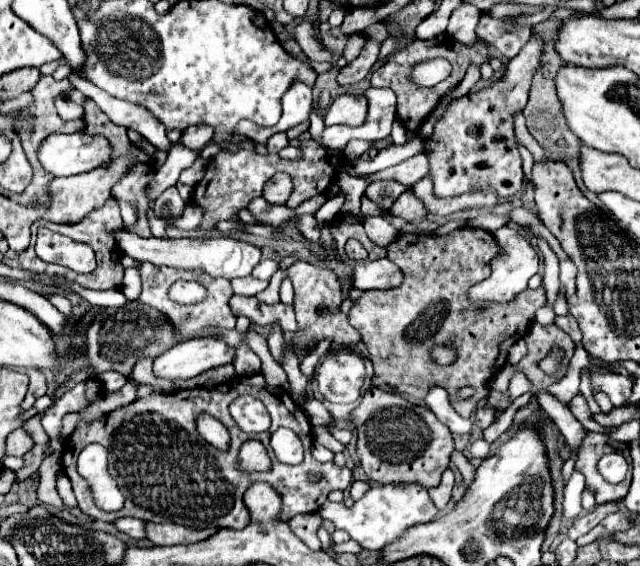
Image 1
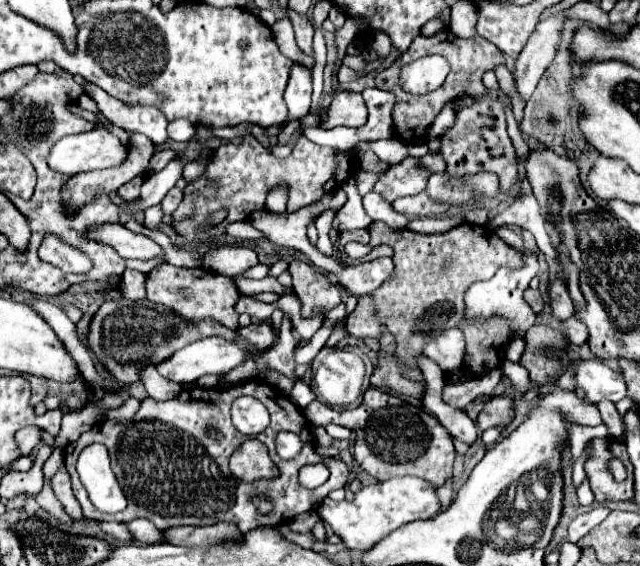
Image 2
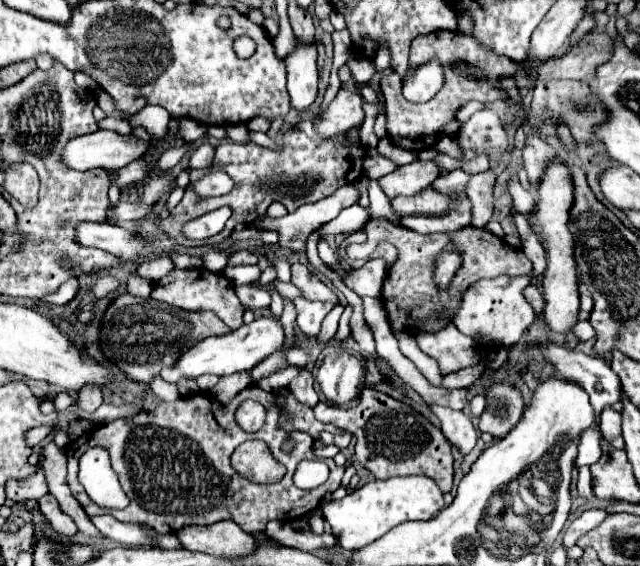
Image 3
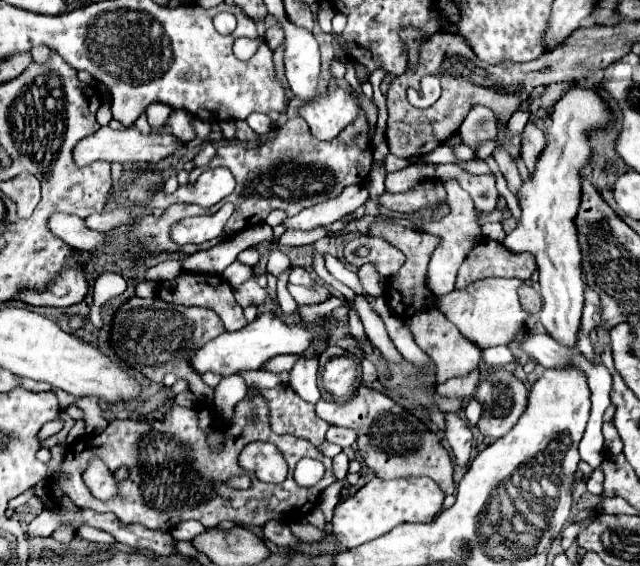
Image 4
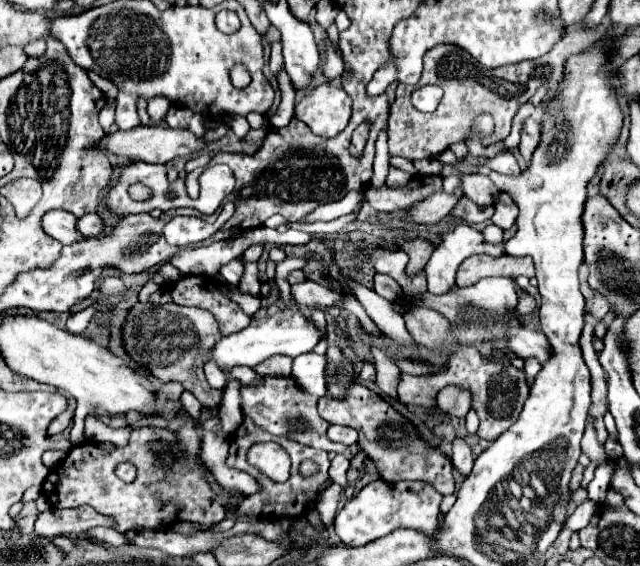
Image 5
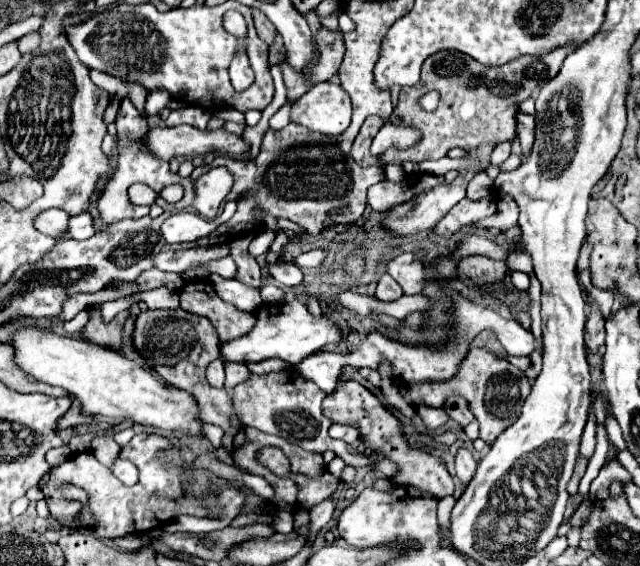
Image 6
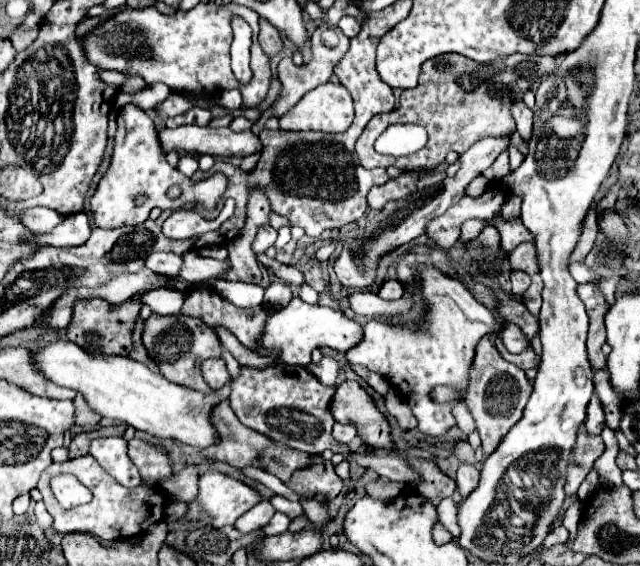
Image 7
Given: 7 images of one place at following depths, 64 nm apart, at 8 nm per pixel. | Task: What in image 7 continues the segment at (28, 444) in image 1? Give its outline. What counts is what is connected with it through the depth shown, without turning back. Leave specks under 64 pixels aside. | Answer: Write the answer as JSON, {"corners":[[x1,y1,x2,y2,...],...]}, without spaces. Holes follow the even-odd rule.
{"corners":[[78,394,78,396,74,398,74,408,76,408,76,416,74,416,76,426,96,426,96,424,102,420,94,410,90,412,90,408,86,406,82,394]]}

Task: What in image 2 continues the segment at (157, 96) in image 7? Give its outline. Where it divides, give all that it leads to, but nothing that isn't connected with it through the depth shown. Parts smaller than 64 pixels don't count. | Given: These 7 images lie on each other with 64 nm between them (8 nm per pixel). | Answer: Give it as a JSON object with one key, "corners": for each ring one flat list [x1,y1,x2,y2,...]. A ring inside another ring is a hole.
{"corners":[[84,84,84,92,98,104,100,112,114,124,124,128,126,132,140,132,148,136,156,146,166,144,166,118,160,110,152,106,128,106,112,96,108,96,102,88,94,84]]}

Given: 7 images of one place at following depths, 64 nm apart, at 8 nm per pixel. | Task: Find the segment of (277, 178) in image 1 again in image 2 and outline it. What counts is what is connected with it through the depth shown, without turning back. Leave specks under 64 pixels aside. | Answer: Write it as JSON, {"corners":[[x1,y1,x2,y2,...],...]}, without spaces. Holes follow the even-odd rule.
{"corners":[[278,184,270,188,266,197,266,210,275,214,286,212,289,189,286,184]]}

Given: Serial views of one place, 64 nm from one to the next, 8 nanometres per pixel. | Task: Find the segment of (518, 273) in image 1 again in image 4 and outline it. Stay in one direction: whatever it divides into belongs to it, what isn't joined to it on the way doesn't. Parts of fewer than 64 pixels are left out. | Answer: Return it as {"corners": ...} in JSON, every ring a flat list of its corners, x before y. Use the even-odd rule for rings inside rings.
{"corners":[[484,278,474,284,470,284,464,290,454,290,452,294,438,296,440,310,446,312,446,318,456,324,456,328,472,342,476,342,480,348,498,346,498,344,510,344,524,328,526,318,530,312,522,308,518,288,524,284,520,278]]}

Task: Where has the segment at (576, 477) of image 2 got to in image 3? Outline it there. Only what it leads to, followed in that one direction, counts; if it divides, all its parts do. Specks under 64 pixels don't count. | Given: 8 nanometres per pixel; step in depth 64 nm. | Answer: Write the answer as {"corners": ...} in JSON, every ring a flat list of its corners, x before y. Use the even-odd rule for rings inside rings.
{"corners":[[588,428,578,446,578,458,576,458,576,468,580,466,590,466,596,460,600,460,600,438,602,436,592,436,592,428]]}

